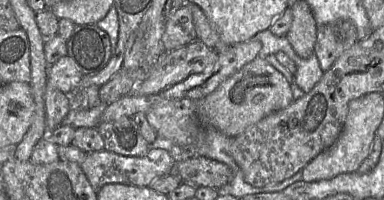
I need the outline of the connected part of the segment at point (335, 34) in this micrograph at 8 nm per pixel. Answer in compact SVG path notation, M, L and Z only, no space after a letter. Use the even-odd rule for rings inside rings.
M338 20L325 26L317 26L314 53L323 72L329 70L342 53L357 41L357 30L350 20Z

